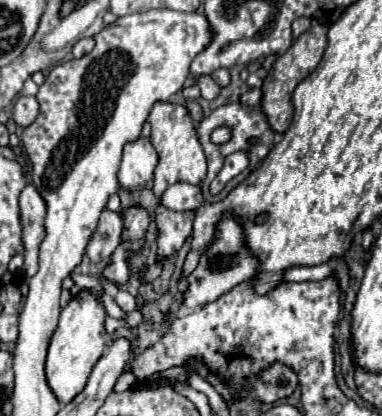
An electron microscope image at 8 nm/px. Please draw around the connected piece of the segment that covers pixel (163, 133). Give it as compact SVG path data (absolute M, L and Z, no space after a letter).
M157 102L149 112L149 122L151 122L151 140L159 154L159 162L155 166L155 178L153 178L155 196L161 196L161 192L165 192L165 188L175 182L201 184L201 180L207 174L207 162L193 120L189 116L189 110L183 104Z

